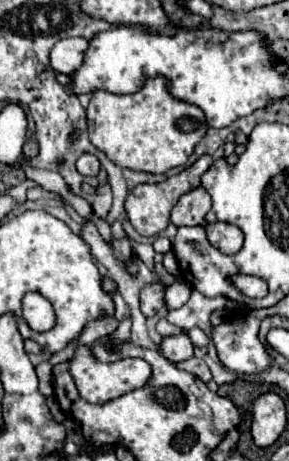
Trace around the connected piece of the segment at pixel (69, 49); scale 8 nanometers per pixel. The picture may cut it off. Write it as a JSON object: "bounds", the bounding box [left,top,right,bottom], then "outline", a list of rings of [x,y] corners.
{"bounds":[50,37,88,73],"outline":[[[68,37],[58,41],[50,51],[50,63],[58,73],[74,73],[80,69],[84,61],[84,53],[88,49],[88,41],[82,37]]]}

